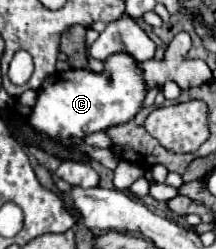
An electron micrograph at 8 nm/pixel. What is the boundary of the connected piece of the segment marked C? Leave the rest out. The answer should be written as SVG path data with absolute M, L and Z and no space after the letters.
M111 54L103 62L103 72L67 70L49 76L39 88L37 104L31 114L31 126L65 144L81 142L87 134L133 120L143 108L145 96L147 84L139 62L131 54Z

